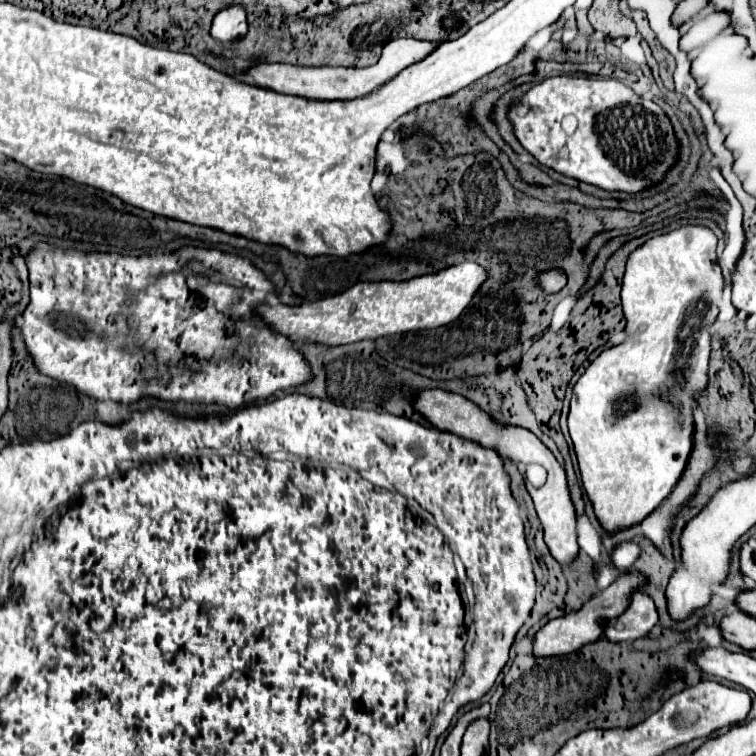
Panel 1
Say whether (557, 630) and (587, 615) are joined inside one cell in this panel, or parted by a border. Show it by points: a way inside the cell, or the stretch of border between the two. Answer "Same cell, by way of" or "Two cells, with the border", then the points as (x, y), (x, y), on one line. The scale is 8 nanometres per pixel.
Same cell, by way of (574, 630)

